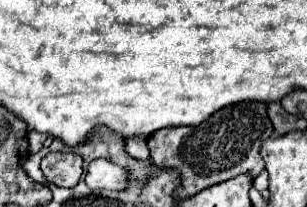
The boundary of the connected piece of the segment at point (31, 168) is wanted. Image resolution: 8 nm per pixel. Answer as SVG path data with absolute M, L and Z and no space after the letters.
M44 147L44 149L40 149L36 155L30 155L30 157L26 159L26 163L24 163L24 171L26 171L26 175L28 175L28 177L32 177L34 181L46 183L46 179L44 179L44 175L42 175L42 171L40 171L40 159L42 159L48 151L50 151L50 149L48 149L48 147Z

